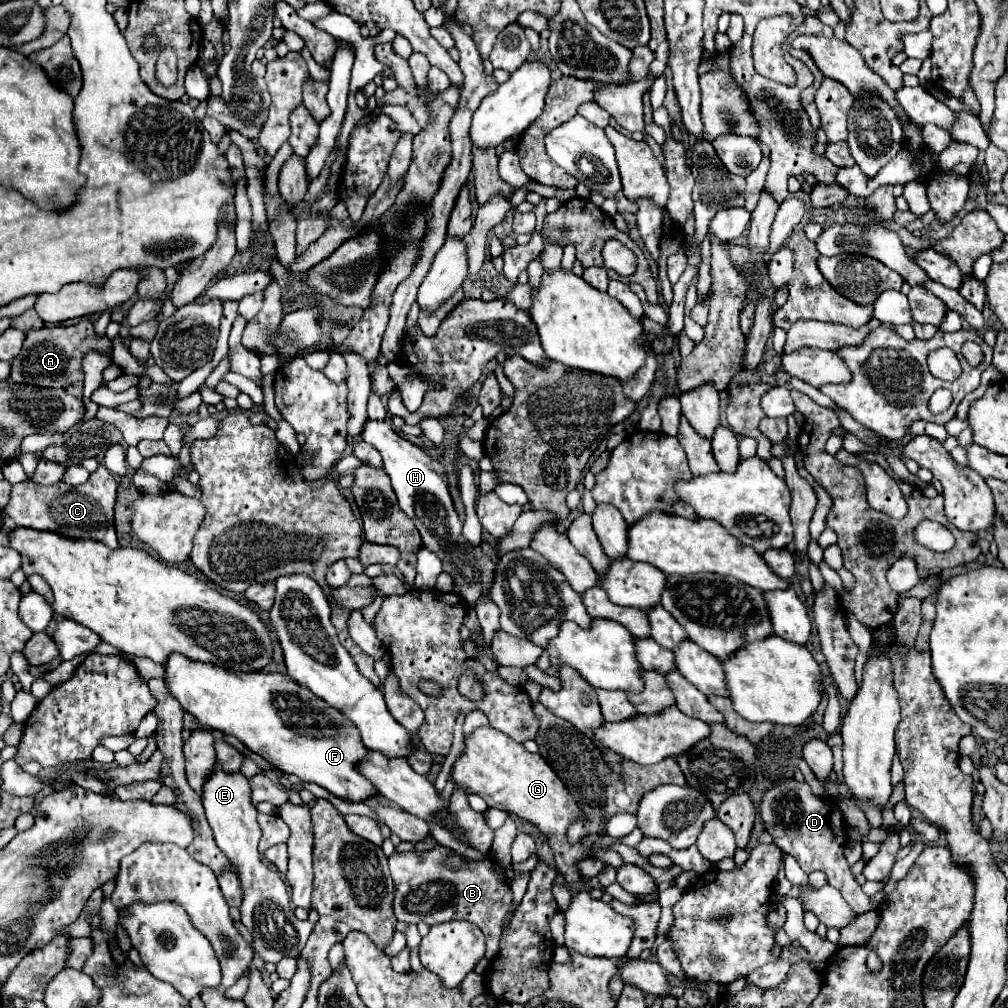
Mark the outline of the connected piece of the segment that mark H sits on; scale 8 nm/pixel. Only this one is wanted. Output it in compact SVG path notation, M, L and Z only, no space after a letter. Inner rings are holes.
M368 421L368 427L364 427L364 433L362 433L362 441L374 445L382 453L384 469L392 479L392 489L398 497L400 509L414 521L416 529L422 535L424 547L440 557L442 571L452 575L454 585L460 589L460 595L464 597L464 601L470 607L476 607L476 603L482 597L490 597L496 559L488 557L480 545L472 547L470 551L470 545L464 541L462 537L464 523L458 517L454 509L454 501L450 497L446 467L440 461L432 459L424 449L402 439L386 421Z

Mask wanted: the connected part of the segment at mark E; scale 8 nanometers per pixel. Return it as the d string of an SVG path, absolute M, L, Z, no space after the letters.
M214 765L212 775L208 775L208 781L202 787L202 805L206 811L206 819L214 831L216 845L230 857L232 865L238 869L238 877L244 891L240 915L242 923L250 929L254 937L254 951L264 961L278 963L284 955L300 955L314 929L314 921L298 921L294 917L286 883L276 871L262 863L258 853L258 841L262 831L256 821L256 807L252 805L250 793L250 783L242 773L226 773L220 765Z

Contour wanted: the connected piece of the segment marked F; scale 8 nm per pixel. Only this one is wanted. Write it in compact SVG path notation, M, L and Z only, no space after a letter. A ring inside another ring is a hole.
M174 653L166 665L166 683L180 705L204 727L234 735L276 769L296 775L306 783L316 783L332 795L352 803L366 801L378 793L356 769L368 755L356 725L342 711L318 699L308 687L298 685L288 675L264 671L234 673L218 665L188 661L188 657ZM282 703L284 721L276 709L282 707Z

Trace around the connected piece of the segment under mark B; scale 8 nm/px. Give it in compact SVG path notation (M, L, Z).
M436 845L424 853L394 853L390 857L390 875L394 881L392 909L402 923L446 923L452 919L464 919L482 929L486 935L486 959L492 961L498 953L502 935L502 923L512 909L512 891L500 883L490 861L472 863L466 861L462 869L452 871L444 865L446 857L456 855L454 851Z

